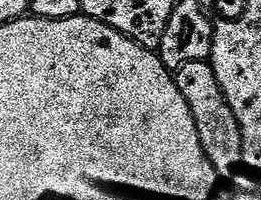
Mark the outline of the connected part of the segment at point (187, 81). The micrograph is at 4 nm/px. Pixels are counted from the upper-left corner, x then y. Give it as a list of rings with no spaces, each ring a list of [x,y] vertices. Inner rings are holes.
[[[212,61],[183,64],[175,71],[175,77],[179,92],[183,92],[183,100],[187,100],[187,108],[191,108],[191,116],[195,116],[195,124],[199,128],[199,144],[203,152],[207,152],[207,160],[211,160],[215,172],[222,179],[232,179],[235,171],[242,165],[243,136],[239,120],[235,120],[235,112],[231,112],[231,104],[227,104],[223,88],[219,88]]]

